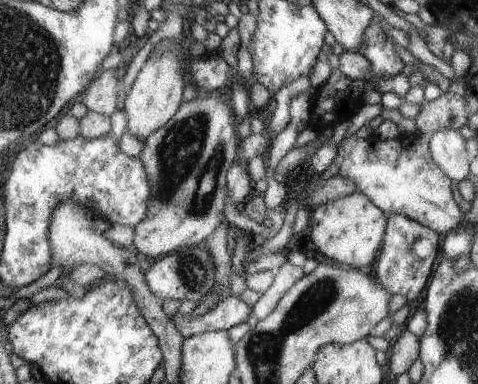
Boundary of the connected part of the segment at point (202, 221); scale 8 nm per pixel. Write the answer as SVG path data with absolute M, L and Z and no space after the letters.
M217 90L211 95L199 94L190 102L183 103L178 113L158 132L150 134L144 142L140 158L145 163L147 180L151 194L147 218L135 225L131 248L142 258L149 261L157 256L165 256L179 249L195 246L201 240L212 235L217 227L226 220L226 174L237 160L237 134L235 118L231 108L225 104L224 90Z

